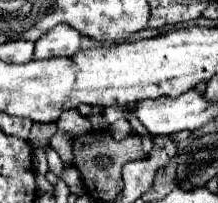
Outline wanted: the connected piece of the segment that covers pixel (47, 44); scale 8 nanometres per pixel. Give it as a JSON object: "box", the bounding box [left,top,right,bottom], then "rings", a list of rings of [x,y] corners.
{"box":[33,24,83,60],"rings":[[[59,24],[59,26],[49,30],[47,34],[43,34],[35,42],[35,54],[33,54],[33,58],[45,60],[45,58],[55,58],[55,56],[75,54],[79,50],[81,38],[83,36],[77,34],[77,30],[73,30],[71,26]]]}

